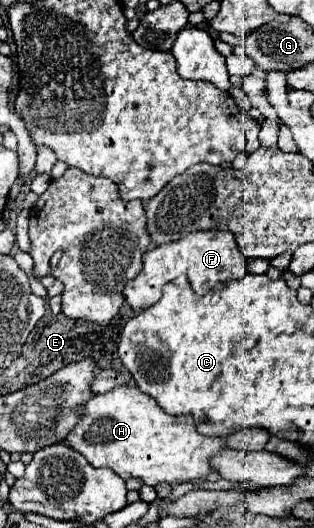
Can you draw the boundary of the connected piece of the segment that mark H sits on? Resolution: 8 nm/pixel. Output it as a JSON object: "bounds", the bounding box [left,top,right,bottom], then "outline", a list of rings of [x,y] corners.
{"bounds":[67,387,227,485],"outline":[[[115,387],[109,393],[95,395],[85,403],[85,415],[77,423],[77,427],[67,435],[67,443],[77,449],[93,467],[107,467],[115,471],[119,477],[139,477],[145,485],[157,483],[183,483],[183,481],[203,481],[209,473],[215,473],[211,465],[211,457],[227,449],[225,437],[207,437],[197,433],[193,415],[169,415],[159,403],[139,391],[137,387]]]}

